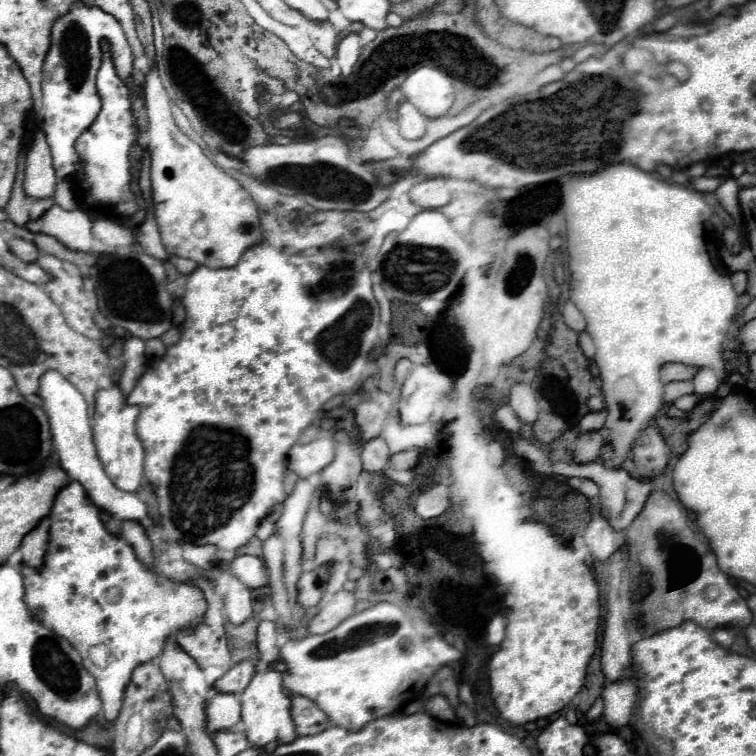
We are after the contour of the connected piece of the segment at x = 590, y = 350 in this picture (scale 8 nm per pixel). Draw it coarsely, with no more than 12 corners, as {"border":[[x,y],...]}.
{"border":[[586,331],[578,335],[578,345],[588,359],[594,357],[594,343]]}

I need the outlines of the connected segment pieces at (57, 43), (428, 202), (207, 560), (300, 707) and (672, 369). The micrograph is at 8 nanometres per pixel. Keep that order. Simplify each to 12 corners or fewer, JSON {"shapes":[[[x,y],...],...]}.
{"shapes":[[[74,3],[44,59],[44,131],[58,179],[82,169],[76,139],[102,101],[102,41],[132,87],[114,15]],[[432,177],[410,189],[410,201],[438,209],[450,201],[446,179]],[[184,543],[184,559],[200,569],[218,561],[216,547]],[[292,695],[298,735],[316,735],[330,725],[310,699]],[[668,363],[662,383],[692,379],[698,367]]]}

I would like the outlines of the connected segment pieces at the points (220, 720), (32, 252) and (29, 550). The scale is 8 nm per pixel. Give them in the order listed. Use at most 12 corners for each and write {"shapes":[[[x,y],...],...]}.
{"shapes":[[[216,693],[206,703],[212,735],[240,721],[240,699]],[[12,237],[8,249],[24,263],[34,263],[38,249],[34,243]],[[50,519],[22,539],[24,563],[40,567],[48,549]]]}

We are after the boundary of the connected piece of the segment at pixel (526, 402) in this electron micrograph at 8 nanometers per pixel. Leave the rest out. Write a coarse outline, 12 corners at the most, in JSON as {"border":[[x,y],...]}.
{"border":[[512,385],[510,403],[522,421],[538,419],[534,391]]}

